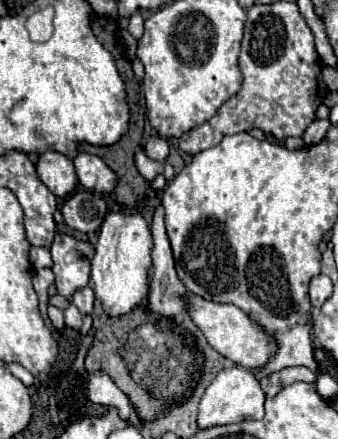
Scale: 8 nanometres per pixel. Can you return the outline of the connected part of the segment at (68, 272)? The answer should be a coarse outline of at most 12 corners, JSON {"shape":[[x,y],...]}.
{"shape":[[61,233],[51,255],[57,291],[89,283],[95,245]]}

